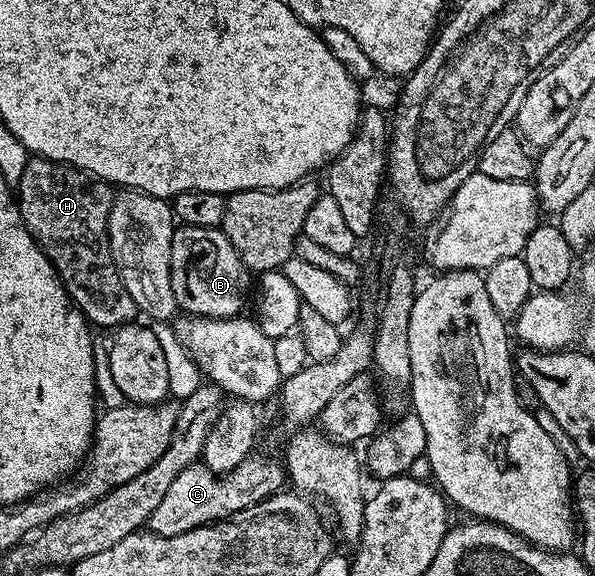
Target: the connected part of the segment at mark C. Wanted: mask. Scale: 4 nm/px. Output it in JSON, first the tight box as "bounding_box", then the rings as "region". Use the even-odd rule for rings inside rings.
{"bounding_box":[147,454,287,536],"region":[[[251,454],[246,460],[239,462],[235,470],[224,474],[211,471],[204,462],[187,466],[187,470],[183,470],[183,474],[179,474],[179,478],[171,482],[171,487],[167,489],[167,494],[163,494],[159,506],[155,506],[147,525],[148,531],[160,536],[187,534],[205,524],[224,520],[235,512],[255,506],[268,496],[276,496],[287,484],[287,473],[282,461],[257,455]]]}

